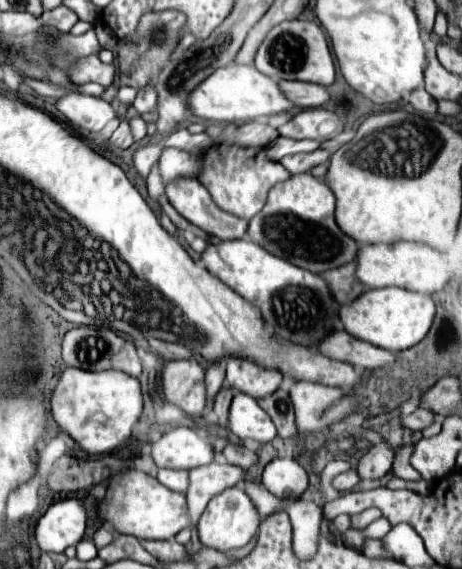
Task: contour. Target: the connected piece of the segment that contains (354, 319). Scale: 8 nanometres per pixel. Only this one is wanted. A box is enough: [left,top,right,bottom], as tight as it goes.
[339,288,435,352]

